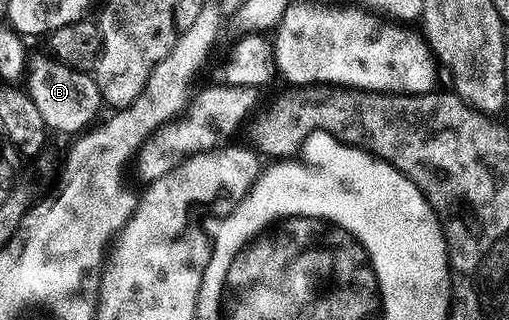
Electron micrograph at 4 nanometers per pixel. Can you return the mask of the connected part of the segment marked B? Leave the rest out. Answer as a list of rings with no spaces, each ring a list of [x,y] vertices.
[[[33,52],[27,58],[26,82],[32,88],[32,102],[38,111],[42,111],[44,124],[51,132],[53,129],[56,133],[79,135],[101,116],[102,98],[98,83],[91,72],[70,67],[55,56],[45,53]]]

